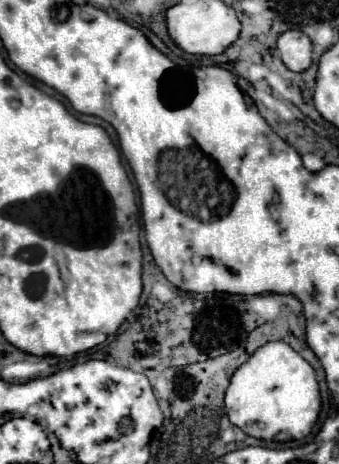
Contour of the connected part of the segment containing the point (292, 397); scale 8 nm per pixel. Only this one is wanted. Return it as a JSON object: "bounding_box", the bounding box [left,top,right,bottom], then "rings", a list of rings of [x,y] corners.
{"bounding_box":[226,342,320,440],"rings":[[[266,342],[230,378],[226,414],[234,426],[260,440],[300,440],[310,434],[320,412],[314,368],[286,342]]]}

